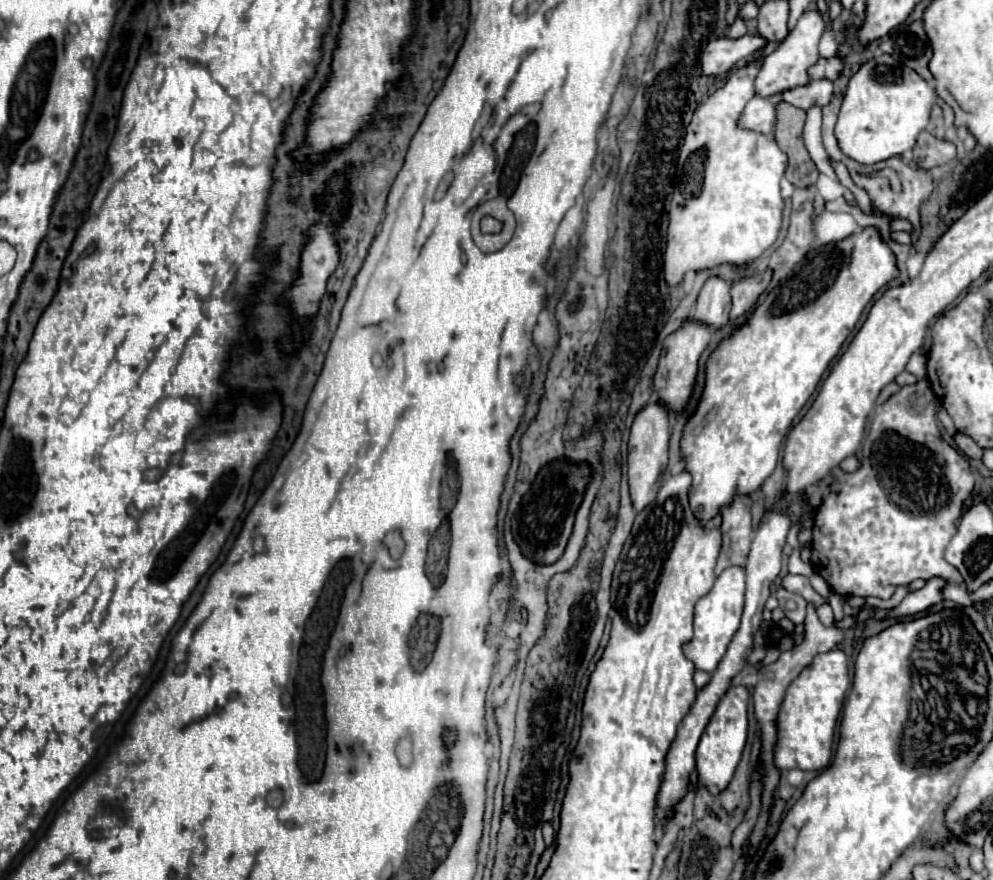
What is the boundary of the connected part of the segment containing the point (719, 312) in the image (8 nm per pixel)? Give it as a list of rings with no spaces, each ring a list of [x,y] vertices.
[[[711,277],[699,293],[693,319],[713,329],[721,329],[729,323],[729,309],[731,309],[729,283],[719,277]]]

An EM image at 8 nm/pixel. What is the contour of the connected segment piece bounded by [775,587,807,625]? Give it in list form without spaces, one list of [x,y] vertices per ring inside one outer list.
[[[779,587],[777,593],[775,593],[775,597],[779,599],[779,607],[785,611],[785,617],[789,617],[795,625],[799,625],[799,623],[805,621],[807,601],[805,601],[801,595],[791,593],[791,591]]]

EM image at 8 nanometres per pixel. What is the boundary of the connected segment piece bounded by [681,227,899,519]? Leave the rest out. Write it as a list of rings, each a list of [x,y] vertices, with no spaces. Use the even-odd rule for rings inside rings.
[[[865,227],[837,243],[809,249],[793,275],[767,295],[751,319],[711,353],[707,361],[705,391],[695,415],[687,421],[681,439],[685,469],[693,475],[689,491],[691,509],[699,519],[711,519],[731,505],[735,491],[755,493],[773,473],[779,461],[783,437],[787,437],[793,419],[799,415],[811,393],[817,389],[823,371],[837,357],[841,345],[855,329],[863,309],[873,295],[899,275],[895,253],[881,239],[877,227]]]

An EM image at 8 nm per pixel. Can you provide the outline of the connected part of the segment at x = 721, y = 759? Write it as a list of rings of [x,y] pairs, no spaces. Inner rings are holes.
[[[741,685],[731,687],[723,695],[723,699],[719,701],[719,705],[717,705],[709,725],[705,727],[699,745],[697,745],[695,769],[697,769],[697,775],[699,775],[699,783],[711,795],[721,793],[729,785],[729,781],[735,773],[735,767],[741,759],[745,739],[747,739],[747,699],[749,699],[749,691],[745,687],[741,687]]]

